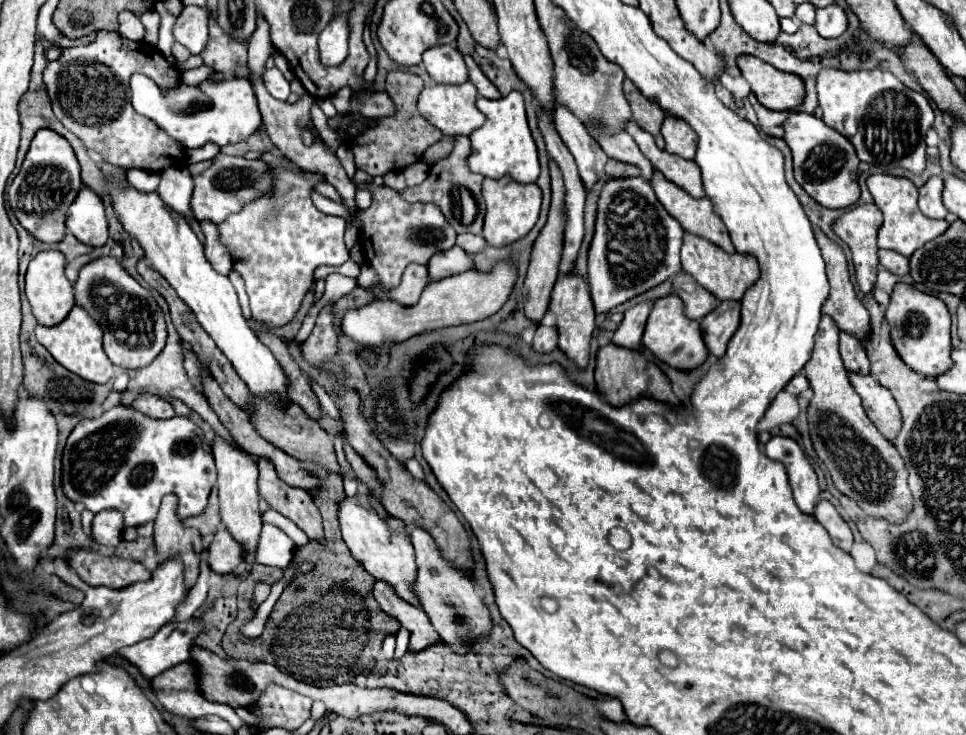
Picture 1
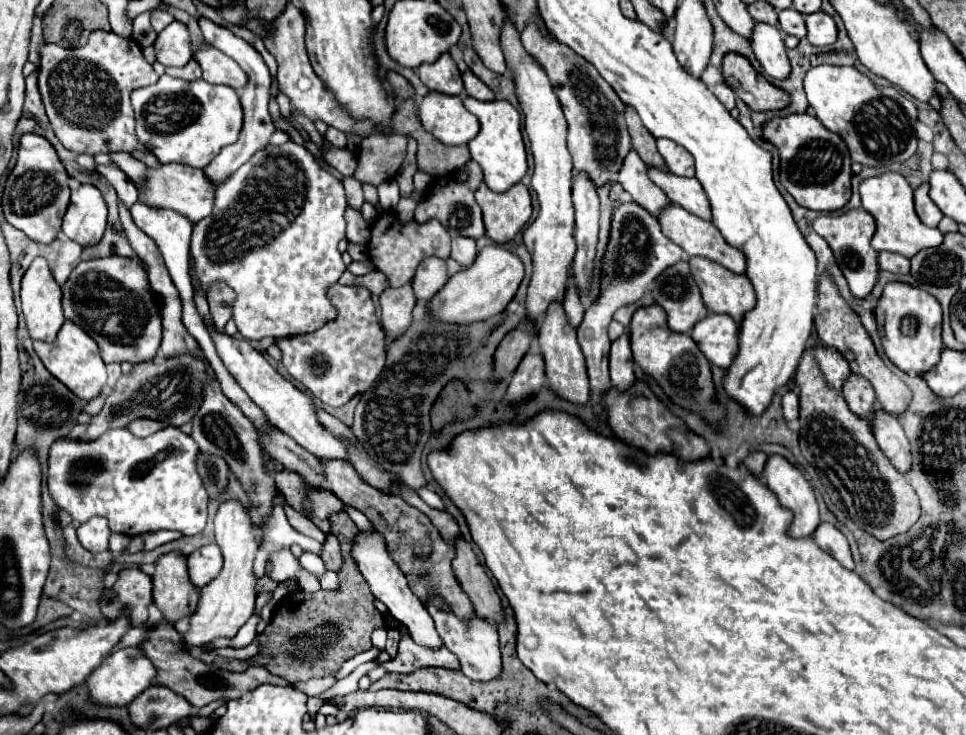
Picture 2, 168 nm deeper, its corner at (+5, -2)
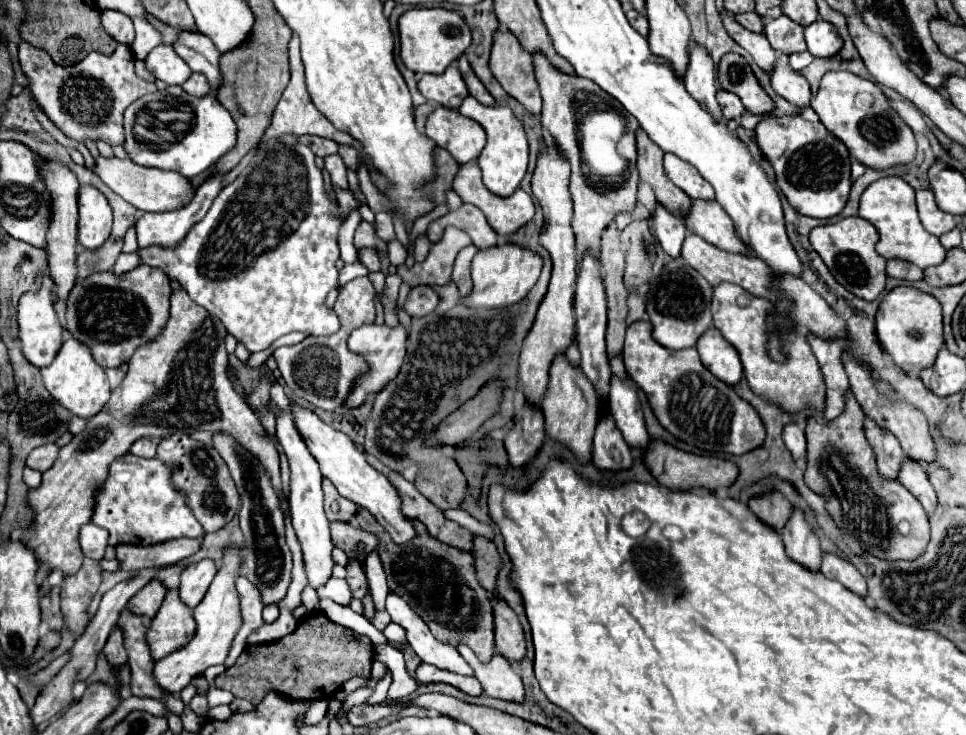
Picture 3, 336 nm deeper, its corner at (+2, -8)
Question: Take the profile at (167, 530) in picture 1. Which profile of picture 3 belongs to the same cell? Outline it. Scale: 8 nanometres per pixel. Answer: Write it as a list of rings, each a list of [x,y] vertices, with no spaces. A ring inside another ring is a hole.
[[[169,590],[147,632],[147,644],[153,660],[157,662],[185,648],[193,636],[195,620],[191,610],[181,602],[177,590]]]

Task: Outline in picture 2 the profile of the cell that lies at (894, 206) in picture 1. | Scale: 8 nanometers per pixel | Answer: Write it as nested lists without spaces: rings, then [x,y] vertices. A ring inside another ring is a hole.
[[[884,172],[874,178],[866,178],[860,184],[860,198],[862,198],[862,208],[868,210],[874,220],[876,220],[876,232],[872,236],[872,246],[874,250],[888,250],[902,254],[906,258],[912,258],[916,252],[924,248],[934,248],[942,244],[944,234],[938,228],[928,228],[920,222],[920,218],[914,212],[914,200],[912,200],[912,188],[896,172]]]

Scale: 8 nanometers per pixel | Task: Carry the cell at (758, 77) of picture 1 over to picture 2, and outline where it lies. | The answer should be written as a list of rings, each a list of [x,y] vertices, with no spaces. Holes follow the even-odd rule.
[[[726,54],[722,62],[726,84],[742,98],[752,110],[782,110],[790,104],[790,94],[782,88],[770,84],[762,74],[758,74],[748,58],[740,54]]]

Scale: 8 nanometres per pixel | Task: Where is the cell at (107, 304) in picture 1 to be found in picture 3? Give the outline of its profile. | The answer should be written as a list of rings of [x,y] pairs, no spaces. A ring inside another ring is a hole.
[[[137,266],[135,270],[115,276],[113,272],[97,272],[89,280],[77,280],[69,298],[65,324],[69,334],[89,346],[101,368],[119,368],[149,338],[157,336],[169,318],[171,280],[157,268]]]

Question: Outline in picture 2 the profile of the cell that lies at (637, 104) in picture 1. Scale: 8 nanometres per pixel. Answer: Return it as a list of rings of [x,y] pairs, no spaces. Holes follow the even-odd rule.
[[[626,106],[624,116],[626,116],[628,132],[632,138],[632,148],[642,156],[642,160],[648,166],[656,166],[656,168],[666,170],[664,158],[656,150],[656,138],[650,134],[650,130],[646,130],[646,126],[642,126],[642,122],[638,122],[638,114],[634,114],[632,106]]]

